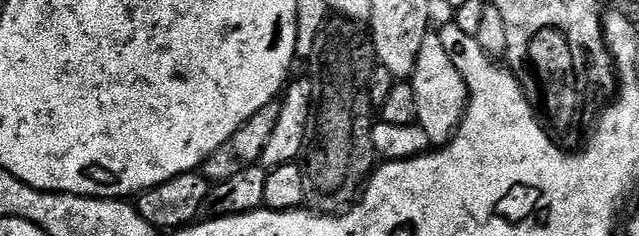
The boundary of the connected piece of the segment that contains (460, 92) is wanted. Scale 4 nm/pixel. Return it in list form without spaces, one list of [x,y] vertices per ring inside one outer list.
[[[430,32],[425,36],[420,55],[417,56],[415,71],[409,81],[417,96],[417,125],[425,128],[432,144],[450,142],[467,113],[469,91],[462,72],[449,56],[449,52],[445,52],[445,44],[439,39],[438,33]]]

